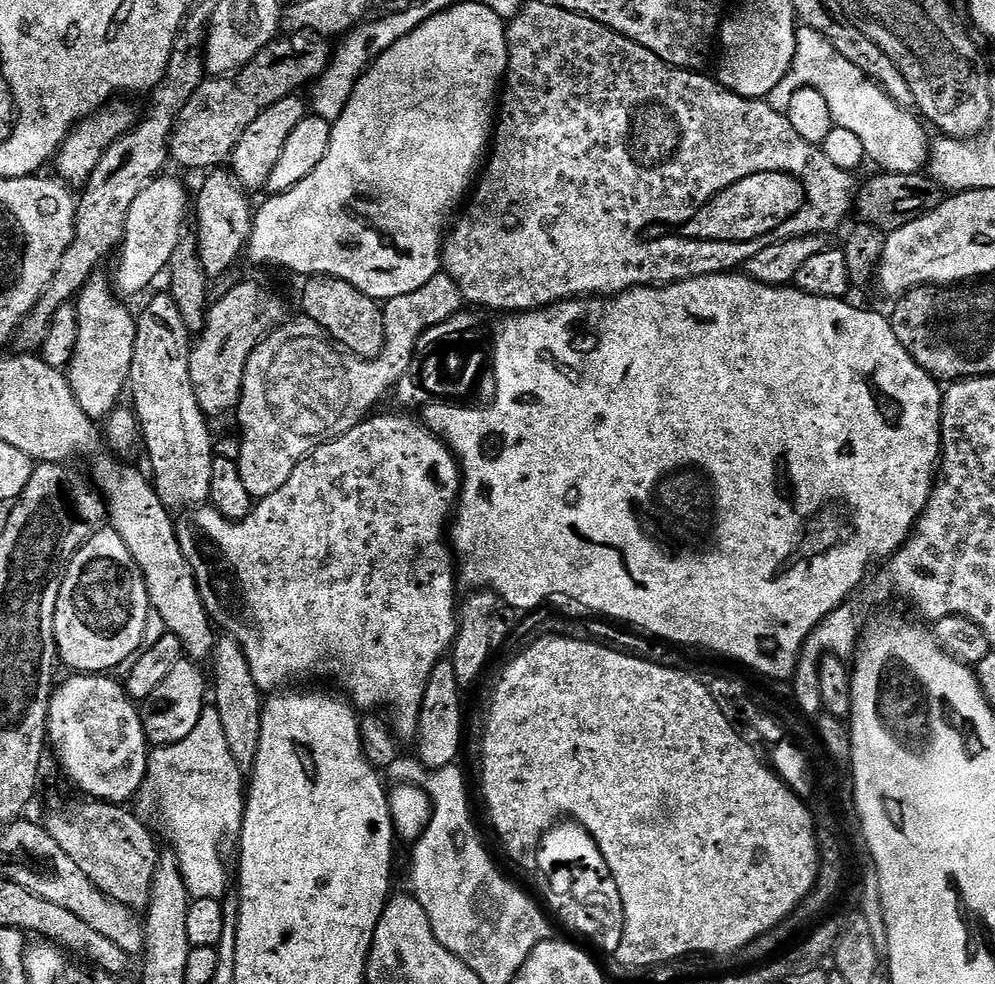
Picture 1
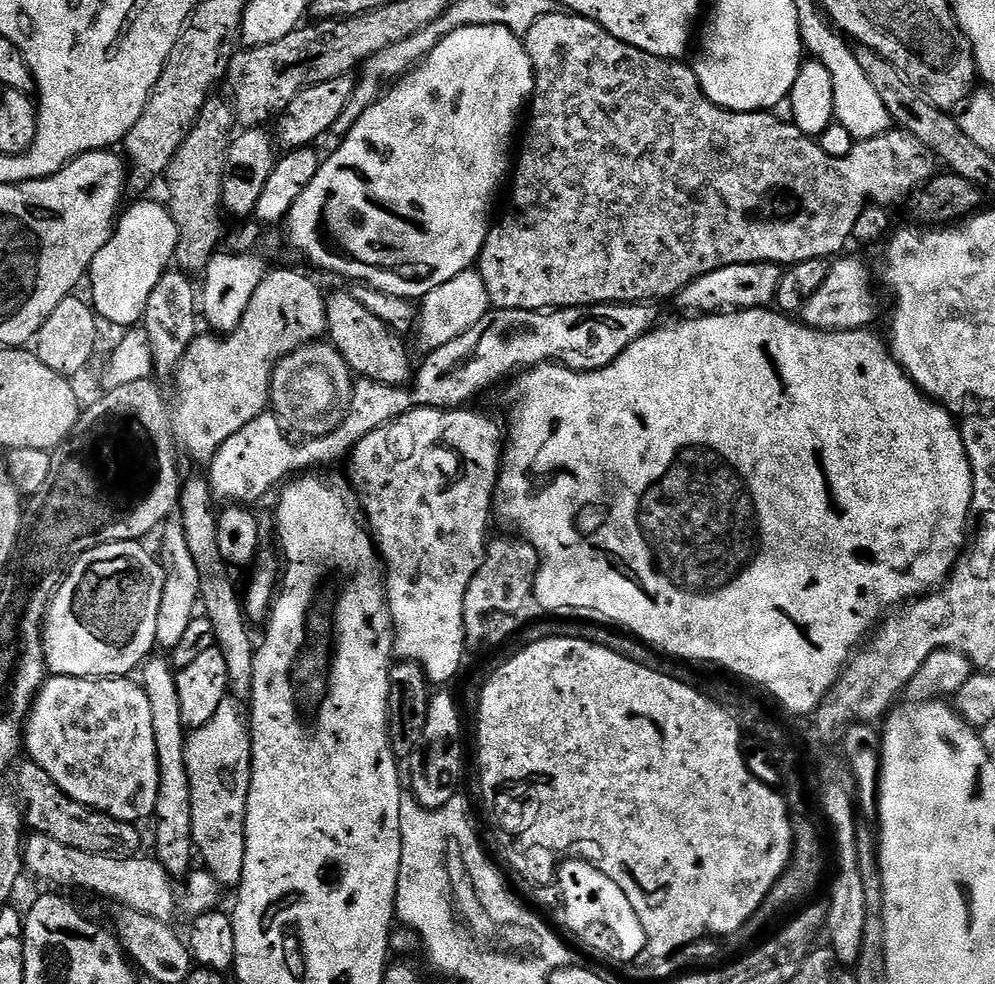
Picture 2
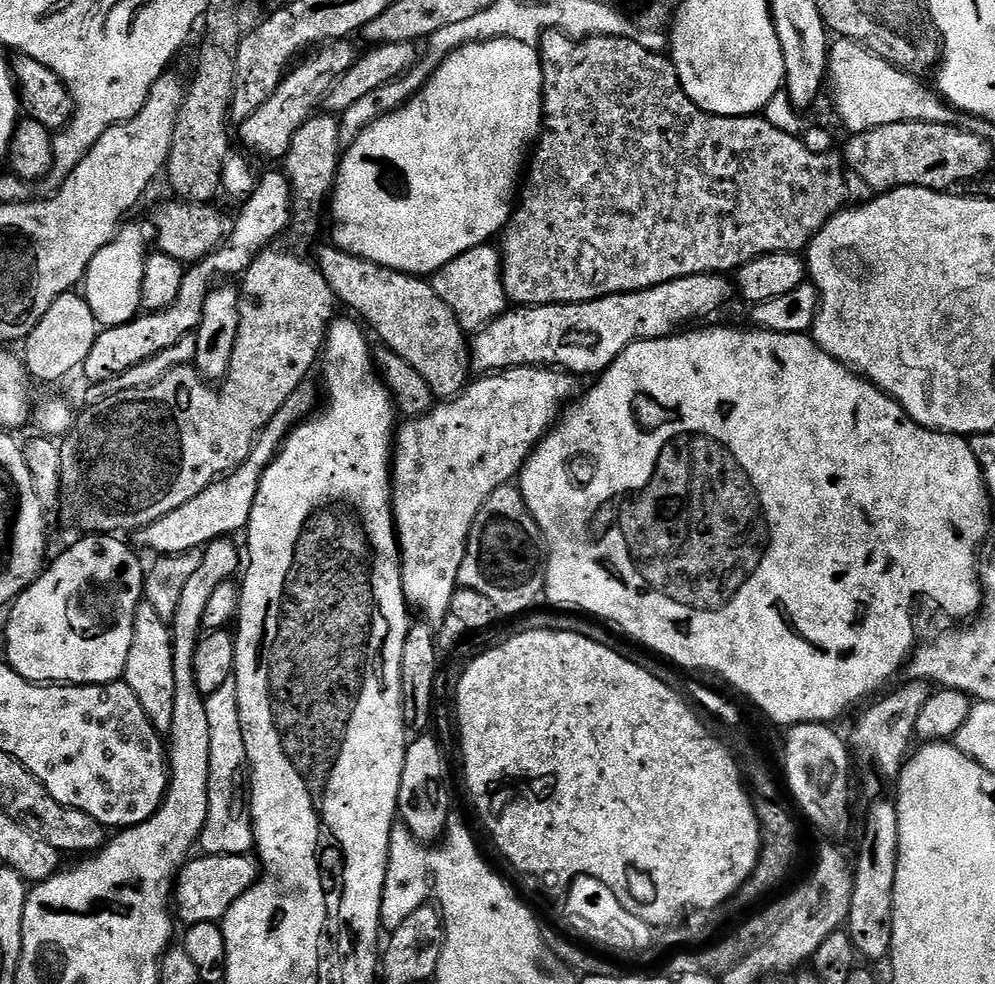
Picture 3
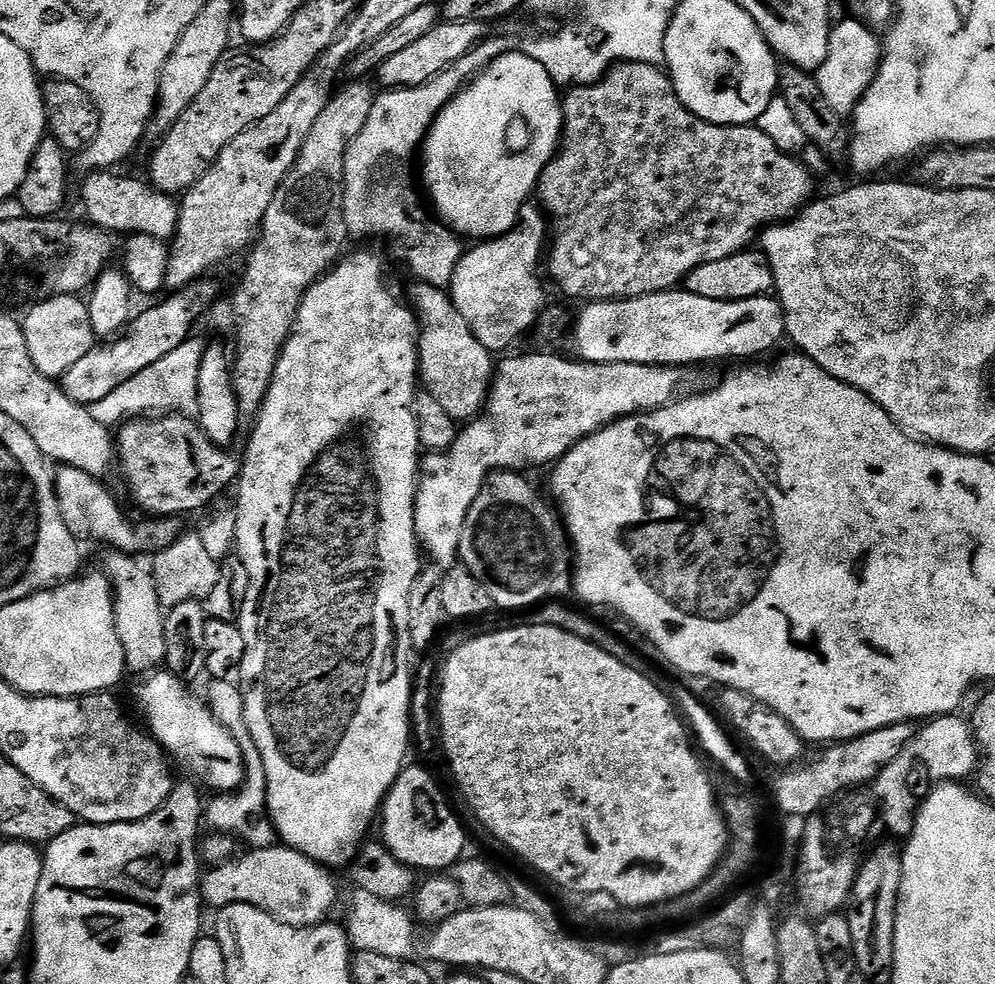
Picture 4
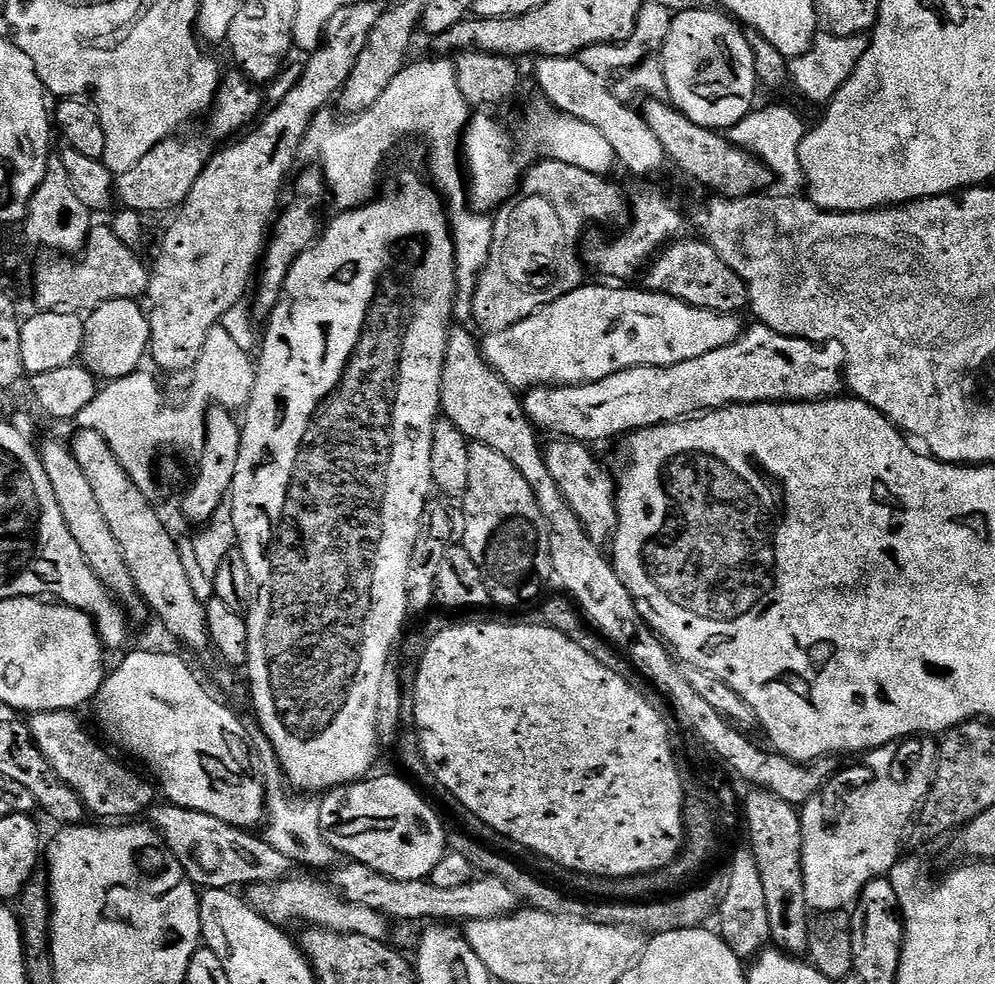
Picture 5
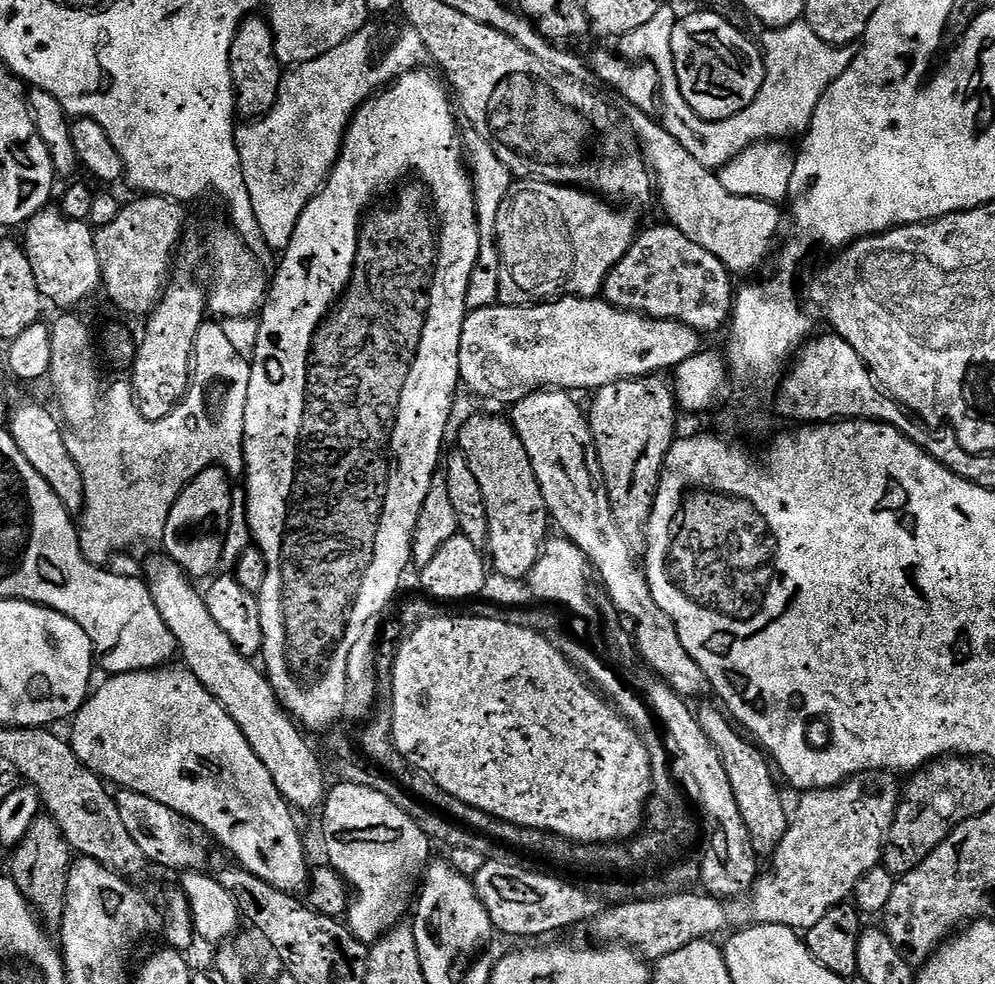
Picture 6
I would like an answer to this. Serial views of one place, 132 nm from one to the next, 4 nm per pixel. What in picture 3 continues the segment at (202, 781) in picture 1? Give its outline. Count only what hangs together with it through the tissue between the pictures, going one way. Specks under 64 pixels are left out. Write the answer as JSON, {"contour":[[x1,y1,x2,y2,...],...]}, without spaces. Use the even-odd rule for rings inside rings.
{"contour":[[235,679,227,680,214,694,205,699,206,718,210,718,210,786,208,787,208,817,206,826,200,832,199,847,210,856,246,856,253,851,256,839,252,833,252,817,247,803,240,801,232,779,236,776,236,767,242,764,241,758,246,757,246,742,242,738,242,722,240,721,240,707,236,693]]}

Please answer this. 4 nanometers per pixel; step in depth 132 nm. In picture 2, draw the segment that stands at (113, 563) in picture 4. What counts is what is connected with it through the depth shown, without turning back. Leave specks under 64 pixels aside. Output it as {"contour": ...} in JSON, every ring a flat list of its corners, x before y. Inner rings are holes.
{"contour":[[149,655,138,672,138,683,146,694,150,708,150,722,154,728,154,746,158,748,158,800,150,817,154,859,169,876,180,878,193,867,192,795,189,790,188,771,184,766,186,729,178,710,176,672,167,659]]}

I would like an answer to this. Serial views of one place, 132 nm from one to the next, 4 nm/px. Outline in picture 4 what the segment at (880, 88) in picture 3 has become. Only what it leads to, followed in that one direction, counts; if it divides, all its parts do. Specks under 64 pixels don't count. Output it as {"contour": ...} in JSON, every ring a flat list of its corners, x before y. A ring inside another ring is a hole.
{"contour":[[849,18,841,24,833,23,828,34,828,53,822,66,815,69,814,77,822,95,838,115,847,117,856,111,856,103,864,97,872,79,880,68,882,40,873,29,860,20]]}

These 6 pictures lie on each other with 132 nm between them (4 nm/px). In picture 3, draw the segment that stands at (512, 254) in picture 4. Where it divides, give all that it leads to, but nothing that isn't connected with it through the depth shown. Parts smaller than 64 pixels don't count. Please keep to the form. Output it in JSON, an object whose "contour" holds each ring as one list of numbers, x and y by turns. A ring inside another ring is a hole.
{"contour":[[481,246,454,258,454,262,442,266,434,273,430,283,438,298,442,298,446,306,450,306,450,310,458,318,460,327,468,334,479,332,490,321,503,316,510,304,508,295,504,292,500,254,492,246]]}

